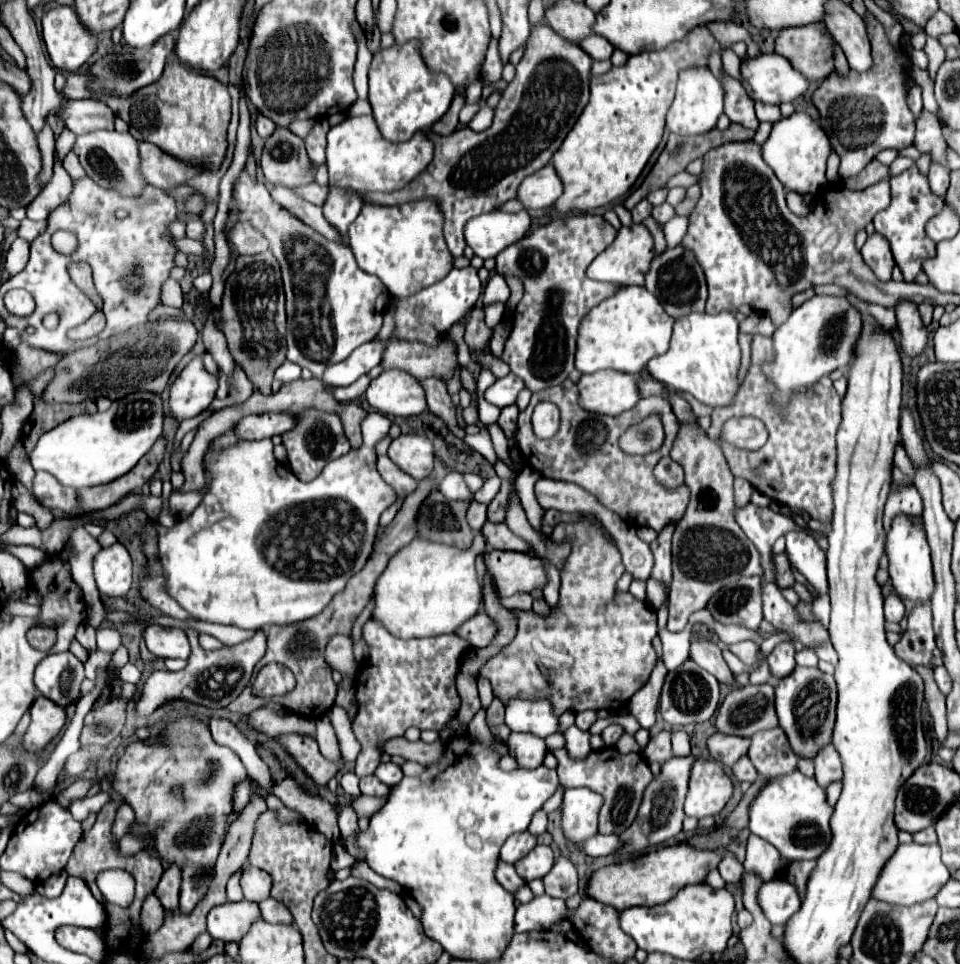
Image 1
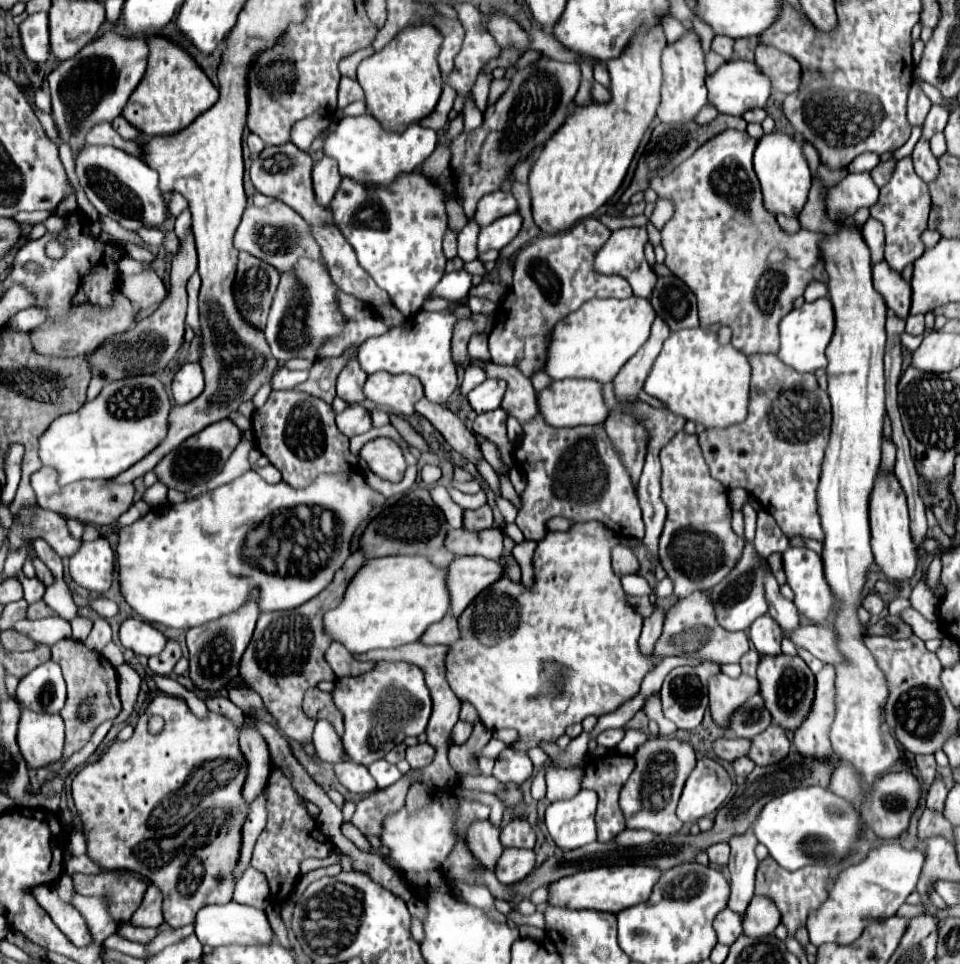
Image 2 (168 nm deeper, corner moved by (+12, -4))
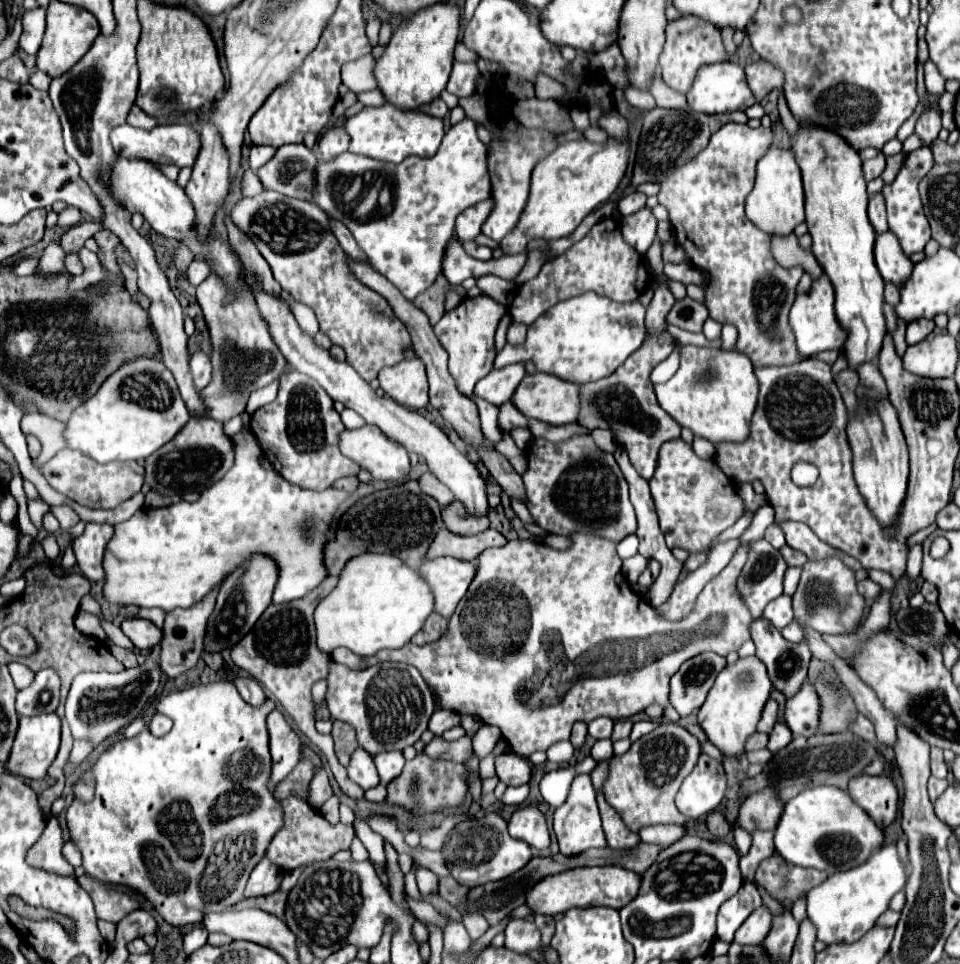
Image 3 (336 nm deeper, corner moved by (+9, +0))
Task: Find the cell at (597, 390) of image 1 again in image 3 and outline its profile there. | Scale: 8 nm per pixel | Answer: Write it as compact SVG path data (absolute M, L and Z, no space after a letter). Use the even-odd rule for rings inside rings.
M527 374L517 386L511 400L523 416L547 424L569 424L569 422L577 422L579 416L579 386L549 374Z

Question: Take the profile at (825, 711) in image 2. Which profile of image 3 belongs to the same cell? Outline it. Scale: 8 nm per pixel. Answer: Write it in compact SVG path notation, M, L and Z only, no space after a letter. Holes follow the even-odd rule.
M803 684L797 696L785 702L785 722L793 734L813 736L819 726L819 696L811 684Z

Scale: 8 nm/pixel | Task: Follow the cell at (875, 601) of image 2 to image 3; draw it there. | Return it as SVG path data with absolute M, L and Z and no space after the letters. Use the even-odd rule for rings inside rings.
M865 578L865 580L861 580L861 582L857 582L857 590L859 590L859 594L861 596L865 596L865 600L875 600L877 596L879 596L879 584L875 584L873 580L869 580L869 578Z

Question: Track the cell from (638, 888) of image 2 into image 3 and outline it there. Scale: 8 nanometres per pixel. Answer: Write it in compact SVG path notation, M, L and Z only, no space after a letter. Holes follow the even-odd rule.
M583 866L565 870L553 876L545 876L545 880L539 880L533 886L533 892L529 892L529 898L525 904L533 910L533 914L563 914L567 908L589 908L589 906L609 906L609 908L623 908L629 904L637 892L639 892L641 878L635 872L629 872L619 866Z

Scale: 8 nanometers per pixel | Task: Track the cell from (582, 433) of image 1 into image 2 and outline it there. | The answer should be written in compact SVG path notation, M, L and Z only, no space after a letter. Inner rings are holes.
M538 412L532 420L522 424L522 438L516 444L514 458L520 470L524 470L528 486L522 494L522 510L516 516L516 524L522 530L526 540L542 540L546 536L544 522L554 516L564 516L578 522L598 520L606 524L614 534L618 536L632 536L640 538L644 536L644 522L642 522L642 510L636 498L636 488L632 482L630 472L626 472L626 466L622 464L618 450L614 448L612 440L606 436L606 430L602 426L576 426L576 428L554 428L546 424L542 414Z

